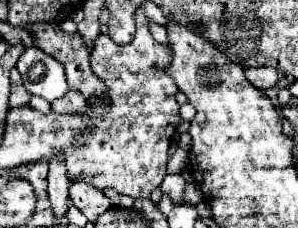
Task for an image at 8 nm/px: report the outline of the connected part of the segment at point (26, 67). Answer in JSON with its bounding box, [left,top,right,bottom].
[16,46,68,102]

